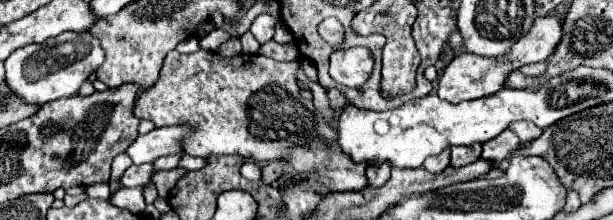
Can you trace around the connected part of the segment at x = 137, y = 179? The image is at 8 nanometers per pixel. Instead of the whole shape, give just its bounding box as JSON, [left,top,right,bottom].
[119,163,153,187]

